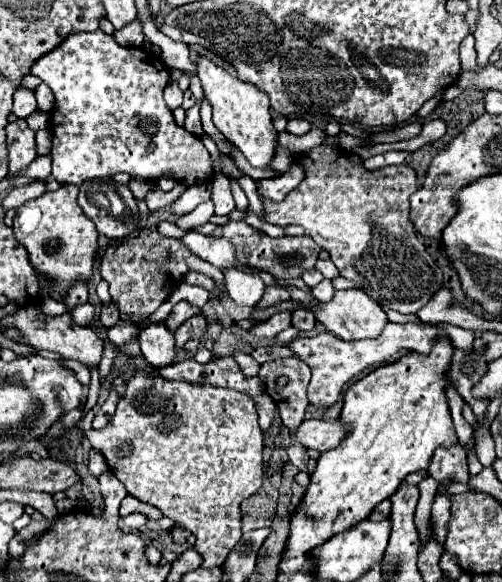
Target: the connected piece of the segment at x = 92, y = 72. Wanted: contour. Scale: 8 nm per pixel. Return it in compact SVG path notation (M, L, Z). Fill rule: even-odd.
M95 30L95 32L75 32L73 36L67 36L57 48L53 48L51 52L43 54L41 58L37 58L33 64L31 64L31 74L41 78L55 94L55 108L53 108L53 114L51 114L51 130L55 134L53 138L53 148L51 148L51 156L53 156L53 170L51 170L51 176L59 182L59 184L81 184L85 180L95 180L95 178L107 178L107 176L115 176L119 172L127 172L131 176L139 176L139 178L145 178L145 180L151 180L151 182L157 182L163 174L171 172L181 184L187 184L187 186L193 186L193 184L207 184L213 176L215 176L215 170L213 170L213 160L211 160L211 154L207 152L207 148L203 146L203 142L199 140L199 136L187 132L183 126L179 126L173 118L173 112L171 108L165 104L163 100L163 88L167 86L169 82L169 70L167 66L149 50L143 50L143 48L131 48L131 46L119 46L115 42L113 36L105 34L103 30Z

